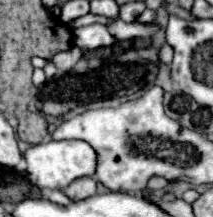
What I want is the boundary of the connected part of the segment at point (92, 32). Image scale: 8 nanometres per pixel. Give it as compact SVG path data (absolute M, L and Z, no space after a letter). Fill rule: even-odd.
M91 24L91 26L77 28L73 36L75 36L75 44L81 50L95 50L95 48L113 46L119 42L115 36L111 36L103 24Z

